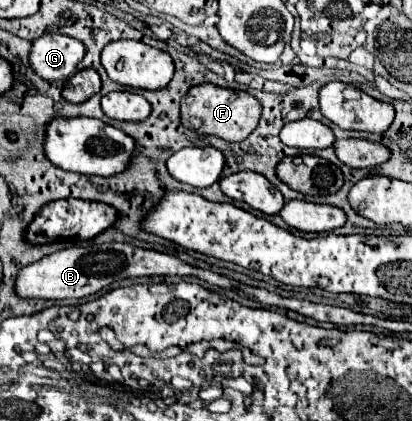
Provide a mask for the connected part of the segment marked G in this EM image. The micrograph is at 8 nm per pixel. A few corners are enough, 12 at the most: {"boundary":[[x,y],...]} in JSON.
{"boundary":[[65,35],[31,43],[29,65],[41,79],[69,79],[85,45]]}

